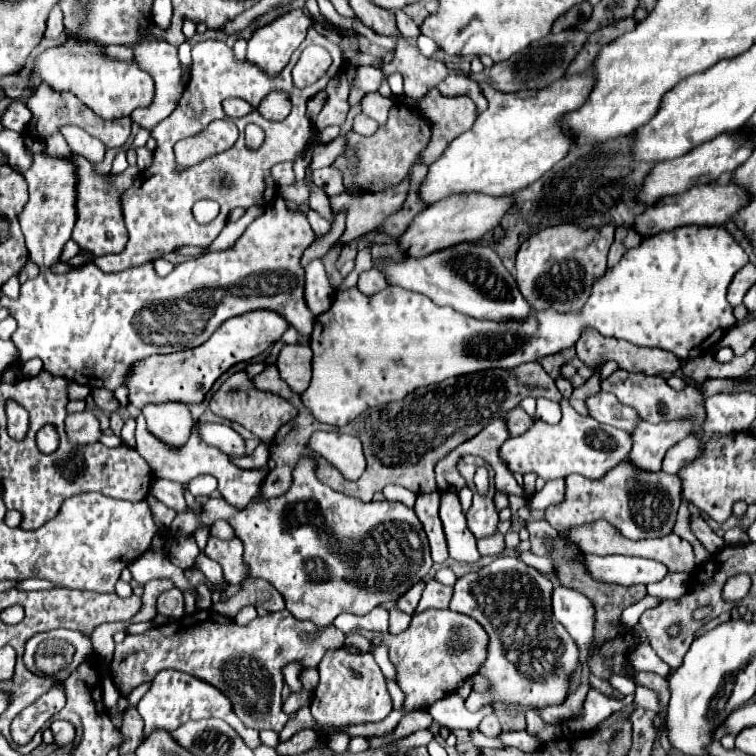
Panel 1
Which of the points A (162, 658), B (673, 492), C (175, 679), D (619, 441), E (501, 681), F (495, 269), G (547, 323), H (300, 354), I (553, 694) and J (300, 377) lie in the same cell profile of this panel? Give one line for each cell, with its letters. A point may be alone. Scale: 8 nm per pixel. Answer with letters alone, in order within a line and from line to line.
A
B
C
D
E I
F
G
H J

